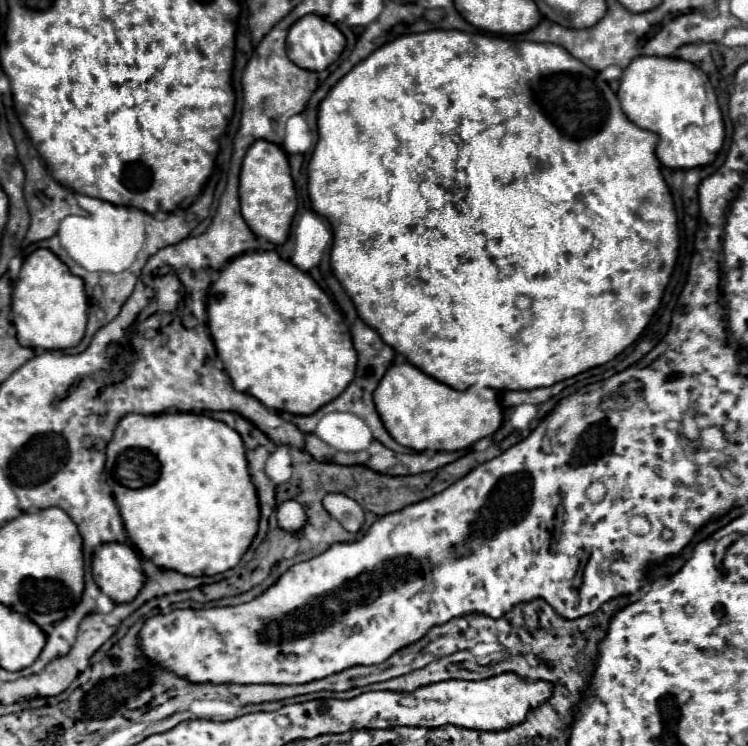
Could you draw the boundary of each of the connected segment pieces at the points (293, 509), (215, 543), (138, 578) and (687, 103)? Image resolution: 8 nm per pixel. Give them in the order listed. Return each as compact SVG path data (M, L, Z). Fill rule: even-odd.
M285 501L277 507L277 525L279 525L279 529L283 529L287 533L297 533L305 527L305 523L307 523L305 509L297 501Z
M161 413L161 415L125 415L117 429L113 439L107 445L107 463L105 463L105 481L109 489L113 491L113 497L119 505L125 531L129 539L135 543L135 547L141 551L145 559L151 559L161 569L173 569L177 573L201 577L201 575L217 575L227 569L233 569L245 551L249 549L258 531L259 523L259 499L255 485L251 483L247 465L245 465L245 445L241 445L241 437L237 437L237 431L227 427L223 421L215 421L207 415L195 415L195 413Z
M125 543L103 545L93 555L93 579L113 603L129 603L145 583L139 555Z
M635 57L623 71L617 91L623 113L641 129L653 131L659 141L655 155L669 169L693 169L715 161L725 125L709 77L689 61L675 57Z

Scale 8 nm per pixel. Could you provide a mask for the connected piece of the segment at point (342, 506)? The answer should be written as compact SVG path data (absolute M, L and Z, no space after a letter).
M329 493L323 499L323 507L325 511L335 517L347 531L359 531L363 525L363 509L359 507L359 503L355 503L351 497L341 495L341 493Z

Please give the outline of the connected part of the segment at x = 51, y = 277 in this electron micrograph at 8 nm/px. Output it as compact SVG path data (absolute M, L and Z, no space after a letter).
M49 249L33 251L19 273L13 289L11 323L17 329L21 345L31 349L67 349L83 339L89 301L81 277L75 277L67 265Z

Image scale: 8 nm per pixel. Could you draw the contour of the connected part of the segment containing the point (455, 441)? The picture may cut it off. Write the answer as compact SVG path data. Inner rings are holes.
M401 363L401 365L391 365L389 373L385 373L385 377L381 379L381 385L375 389L373 393L375 397L375 405L377 411L381 413L381 419L385 423L385 427L389 429L391 437L415 451L459 451L465 449L469 445L473 445L475 441L493 435L501 423L503 423L503 407L499 403L499 395L495 389L491 387L477 387L471 385L465 391L457 391L429 375L425 375L421 369L417 369L411 363Z

